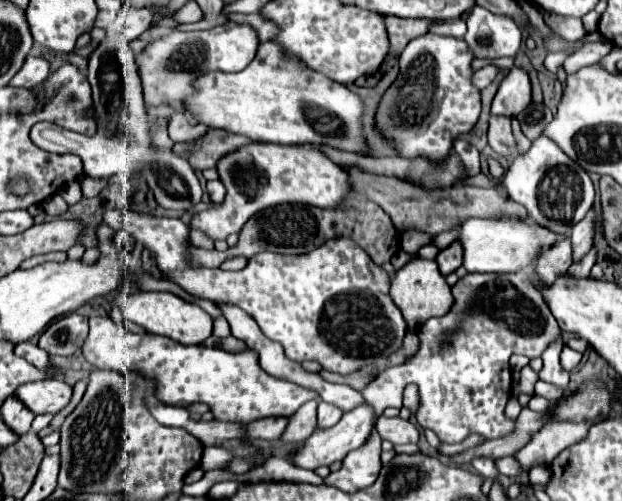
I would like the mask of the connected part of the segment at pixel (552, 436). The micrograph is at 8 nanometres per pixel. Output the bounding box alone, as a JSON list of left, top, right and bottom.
[515,422,589,472]

